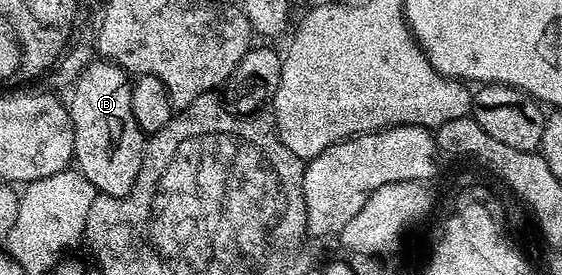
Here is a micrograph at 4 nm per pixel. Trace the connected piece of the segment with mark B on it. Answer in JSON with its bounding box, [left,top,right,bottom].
[69,61,145,199]

